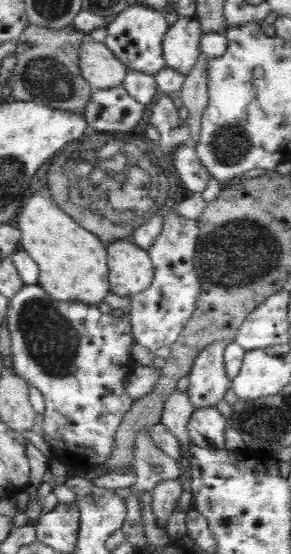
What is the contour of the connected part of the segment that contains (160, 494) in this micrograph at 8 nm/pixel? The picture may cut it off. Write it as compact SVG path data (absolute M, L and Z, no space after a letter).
M169 480L159 484L153 494L152 510L156 516L157 525L161 529L171 524L173 514L179 510L181 498L183 498L183 486L181 481Z

